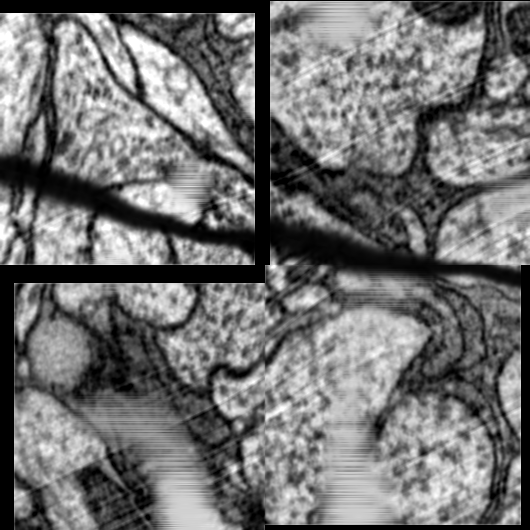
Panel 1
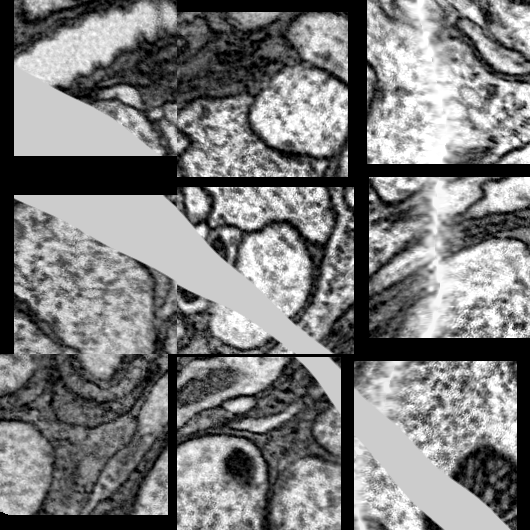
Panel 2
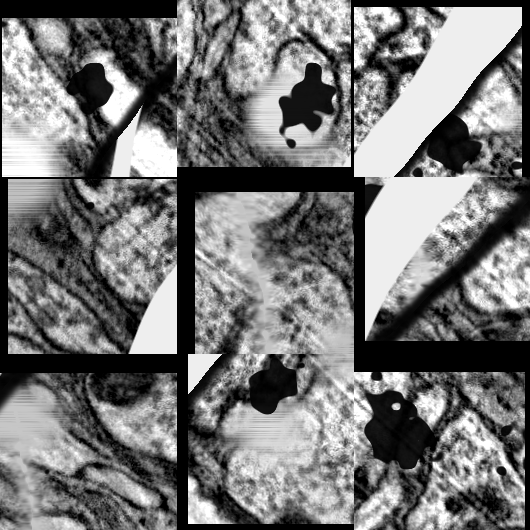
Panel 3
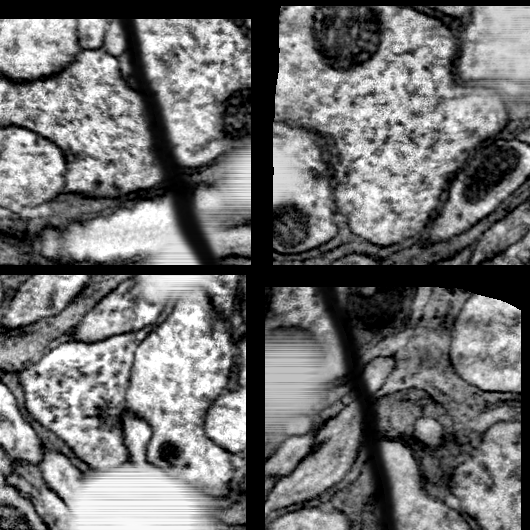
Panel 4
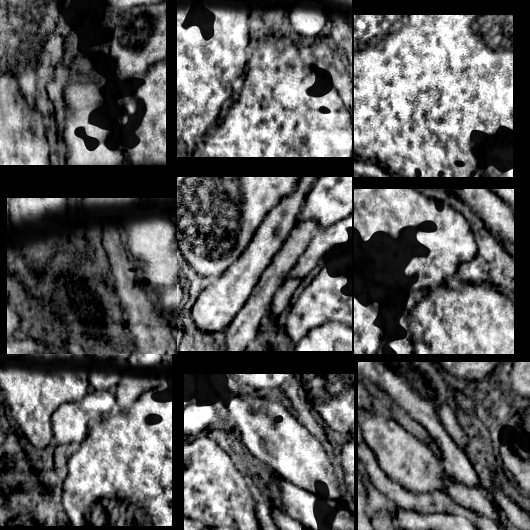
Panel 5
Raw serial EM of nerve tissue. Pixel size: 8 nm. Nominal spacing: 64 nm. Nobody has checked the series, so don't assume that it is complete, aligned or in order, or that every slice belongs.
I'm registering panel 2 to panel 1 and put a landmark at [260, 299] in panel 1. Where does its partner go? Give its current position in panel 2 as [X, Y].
[243, 199]

